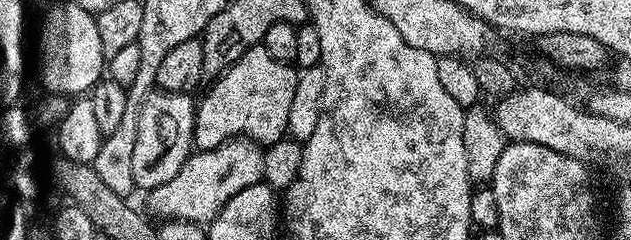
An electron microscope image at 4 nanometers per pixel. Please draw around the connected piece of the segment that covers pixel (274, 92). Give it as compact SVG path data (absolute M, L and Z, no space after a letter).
M265 45L253 46L250 48L247 53L241 57L238 62L233 63L232 66L229 67L228 70L225 71L224 74L220 75L216 79L217 82L213 87L210 88L209 91L205 94L205 99L202 102L198 101L196 103L195 109L197 112L197 119L195 120L195 124L193 125L193 140L197 150L213 150L217 146L222 146L223 143L229 141L230 138L239 138L246 137L258 144L268 144L270 142L278 142L280 138L286 137L286 130L288 128L288 113L291 107L291 100L294 99L295 95L295 86L297 80L298 71L294 69L292 65L288 62L277 62L271 56L271 52L267 52L267 48Z

